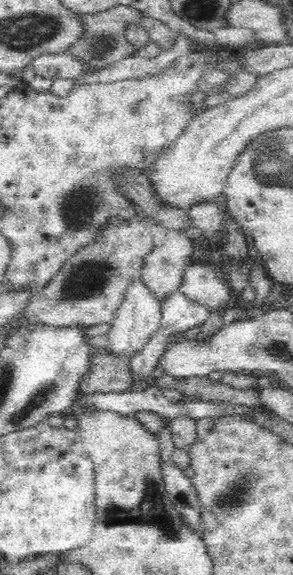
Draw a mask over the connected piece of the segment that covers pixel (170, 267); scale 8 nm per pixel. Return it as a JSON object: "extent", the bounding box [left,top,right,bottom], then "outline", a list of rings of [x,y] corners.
{"extent":[139,230,193,304],"outline":[[[168,230],[164,243],[145,256],[139,278],[159,304],[181,286],[191,254],[193,241],[190,233]]]}

